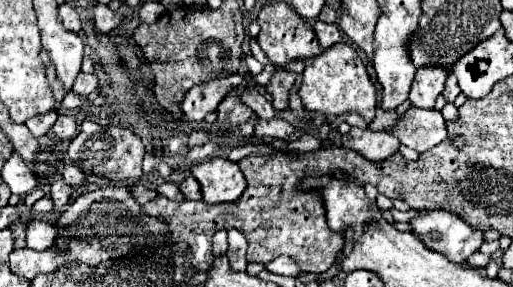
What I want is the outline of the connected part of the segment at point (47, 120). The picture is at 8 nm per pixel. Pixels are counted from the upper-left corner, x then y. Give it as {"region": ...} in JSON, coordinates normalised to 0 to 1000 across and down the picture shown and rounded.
{"region":[[[101,383],[101,390],[94,390],[94,397],[66,404],[66,411],[51,418],[51,439],[55,439],[55,453],[58,453],[66,474],[86,474],[86,467],[97,453],[97,439],[109,425],[109,411],[113,411],[113,390]]]}

